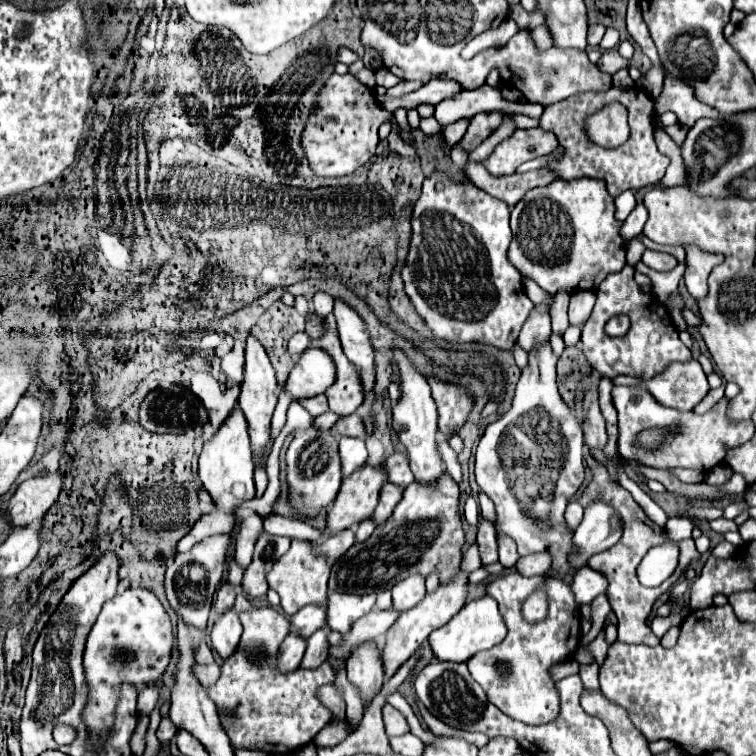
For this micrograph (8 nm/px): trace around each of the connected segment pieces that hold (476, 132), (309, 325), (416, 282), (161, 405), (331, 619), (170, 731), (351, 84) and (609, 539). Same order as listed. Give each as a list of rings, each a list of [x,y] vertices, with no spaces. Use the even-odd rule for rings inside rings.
[[[479,112],[471,118],[469,130],[465,132],[465,136],[457,142],[457,146],[461,146],[465,152],[473,152],[491,132],[495,132],[499,128],[503,120],[503,112]]]
[[[311,312],[309,318],[305,320],[305,334],[307,334],[311,340],[317,340],[319,336],[323,336],[325,324],[327,324],[325,318],[321,318],[321,316],[317,316],[315,312]]]
[[[435,170],[431,176],[425,178],[423,182],[423,194],[421,198],[417,200],[415,208],[413,208],[413,238],[411,238],[411,248],[409,248],[409,256],[407,256],[407,266],[403,268],[403,282],[405,282],[405,292],[407,296],[411,298],[415,310],[419,312],[419,316],[425,318],[427,326],[431,328],[431,332],[437,336],[437,338],[445,338],[449,342],[483,342],[483,344],[489,344],[489,346],[497,346],[497,348],[503,348],[503,350],[511,350],[519,332],[521,332],[521,326],[523,322],[527,320],[529,312],[533,310],[533,302],[527,298],[525,290],[523,290],[523,284],[521,284],[521,274],[519,270],[509,262],[507,258],[507,250],[509,250],[509,244],[511,244],[511,228],[509,228],[509,208],[507,204],[503,204],[501,200],[495,200],[493,196],[487,196],[487,192],[475,188],[473,184],[461,184],[461,182],[455,182],[451,180],[443,170]]]
[[[153,390],[145,396],[139,406],[139,424],[153,434],[179,434],[185,426],[205,426],[209,422],[209,414],[201,400],[185,390],[185,392],[169,392],[169,390]]]
[[[331,592],[327,602],[327,626],[331,630],[345,634],[359,616],[365,616],[373,608],[373,604],[375,594],[355,596],[355,594]]]
[[[161,718],[161,724],[159,724],[159,728],[157,728],[157,738],[159,738],[159,742],[169,742],[169,740],[175,736],[175,732],[177,732],[177,726],[171,724],[171,720]]]
[[[333,74],[319,90],[315,112],[307,118],[301,136],[303,152],[307,156],[307,162],[311,164],[311,170],[323,178],[353,174],[375,154],[379,142],[377,130],[383,122],[395,124],[395,116],[375,102],[373,90],[357,82],[353,74]]]
[[[603,502],[587,506],[581,526],[573,532],[575,552],[569,556],[573,570],[587,564],[593,554],[611,548],[621,538],[621,532],[623,524],[611,506]]]

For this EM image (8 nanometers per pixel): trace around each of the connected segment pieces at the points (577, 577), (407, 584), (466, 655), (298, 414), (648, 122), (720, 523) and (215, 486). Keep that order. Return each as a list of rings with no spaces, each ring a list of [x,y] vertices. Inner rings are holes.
[[[583,566],[581,570],[577,570],[577,572],[573,574],[571,590],[573,590],[575,602],[577,602],[579,606],[589,604],[595,596],[599,596],[599,592],[605,592],[605,588],[607,588],[605,576],[601,576],[599,572],[591,570],[589,566]]]
[[[409,576],[401,582],[397,582],[391,588],[391,594],[393,594],[393,610],[397,610],[399,614],[407,612],[415,604],[419,604],[419,600],[423,600],[425,580],[421,576]]]
[[[483,596],[479,600],[465,604],[445,626],[433,630],[429,636],[429,644],[435,658],[441,662],[467,662],[477,652],[489,650],[495,644],[499,644],[505,638],[505,634],[507,626],[497,608],[497,602],[491,596]]]
[[[291,402],[289,410],[287,410],[287,424],[285,424],[283,432],[279,434],[279,438],[275,440],[273,450],[281,450],[283,440],[287,438],[287,434],[291,434],[295,430],[305,430],[307,426],[311,426],[311,422],[313,422],[313,416],[299,402]]]
[[[611,88],[607,92],[599,92],[595,96],[590,96],[581,105],[579,103],[577,105],[576,101],[574,105],[572,98],[571,100],[567,98],[563,102],[547,106],[543,116],[541,116],[541,124],[539,126],[543,130],[551,130],[559,138],[559,146],[565,150],[563,156],[559,160],[553,160],[551,164],[547,164],[547,168],[551,168],[557,174],[557,178],[563,178],[563,180],[585,178],[585,176],[587,178],[605,180],[607,182],[607,190],[609,190],[609,194],[613,198],[617,198],[625,190],[639,190],[639,188],[657,184],[665,176],[665,170],[669,166],[669,158],[663,156],[657,150],[657,144],[655,144],[655,138],[653,138],[653,132],[655,132],[653,114],[655,114],[655,108],[653,108],[651,98],[643,90],[637,90],[637,88],[631,88],[631,90]],[[610,102],[620,102],[629,110],[631,136],[619,148],[597,146],[595,142],[589,140],[587,132],[583,130],[585,119]]]
[[[717,518],[717,520],[709,522],[709,524],[711,524],[711,528],[713,528],[715,532],[719,532],[719,534],[725,534],[725,532],[729,532],[729,530],[737,530],[737,524],[735,524],[733,520],[725,520],[725,518]]]
[[[241,410],[233,412],[221,428],[213,434],[209,442],[205,442],[203,452],[199,456],[199,476],[203,480],[203,488],[209,492],[215,510],[209,514],[203,514],[177,542],[179,552],[187,552],[191,546],[201,542],[207,536],[231,532],[235,526],[235,508],[243,504],[245,500],[251,500],[255,496],[255,482],[253,482],[253,462],[251,462],[251,446],[249,446],[249,434],[247,434],[247,420]]]

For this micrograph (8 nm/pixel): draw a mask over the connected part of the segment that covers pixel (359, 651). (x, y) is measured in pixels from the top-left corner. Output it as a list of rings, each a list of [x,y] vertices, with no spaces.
[[[375,640],[359,644],[347,658],[347,676],[369,704],[383,684],[383,662]]]

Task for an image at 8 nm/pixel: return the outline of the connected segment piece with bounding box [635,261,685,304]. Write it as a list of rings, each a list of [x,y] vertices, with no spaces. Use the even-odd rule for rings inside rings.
[[[638,262],[635,269],[647,275],[653,284],[653,294],[661,304],[663,304],[668,296],[677,290],[680,280],[683,278],[685,272],[685,262],[679,263],[673,270],[669,272],[657,272],[643,262]]]

